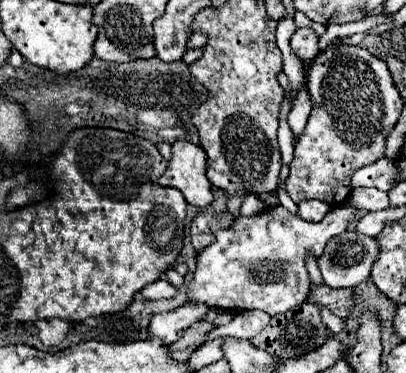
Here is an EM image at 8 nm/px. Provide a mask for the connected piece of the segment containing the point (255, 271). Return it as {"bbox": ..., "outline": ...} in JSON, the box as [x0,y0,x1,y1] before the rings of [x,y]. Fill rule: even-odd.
{"bbox":[188,203,358,315],"outline":[[[352,203],[332,207],[320,223],[308,223],[282,205],[268,207],[252,217],[240,217],[230,229],[218,231],[216,241],[198,253],[194,279],[188,287],[190,303],[228,309],[262,309],[278,315],[306,301],[310,277],[304,257],[320,257],[324,245],[354,223],[358,209]]]}

